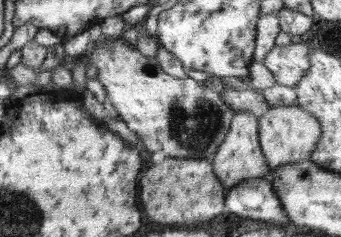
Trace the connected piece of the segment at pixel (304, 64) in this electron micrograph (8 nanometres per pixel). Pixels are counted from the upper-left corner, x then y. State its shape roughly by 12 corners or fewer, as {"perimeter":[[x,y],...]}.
{"perimeter":[[275,45],[264,65],[277,85],[294,87],[310,67],[309,45]]}

